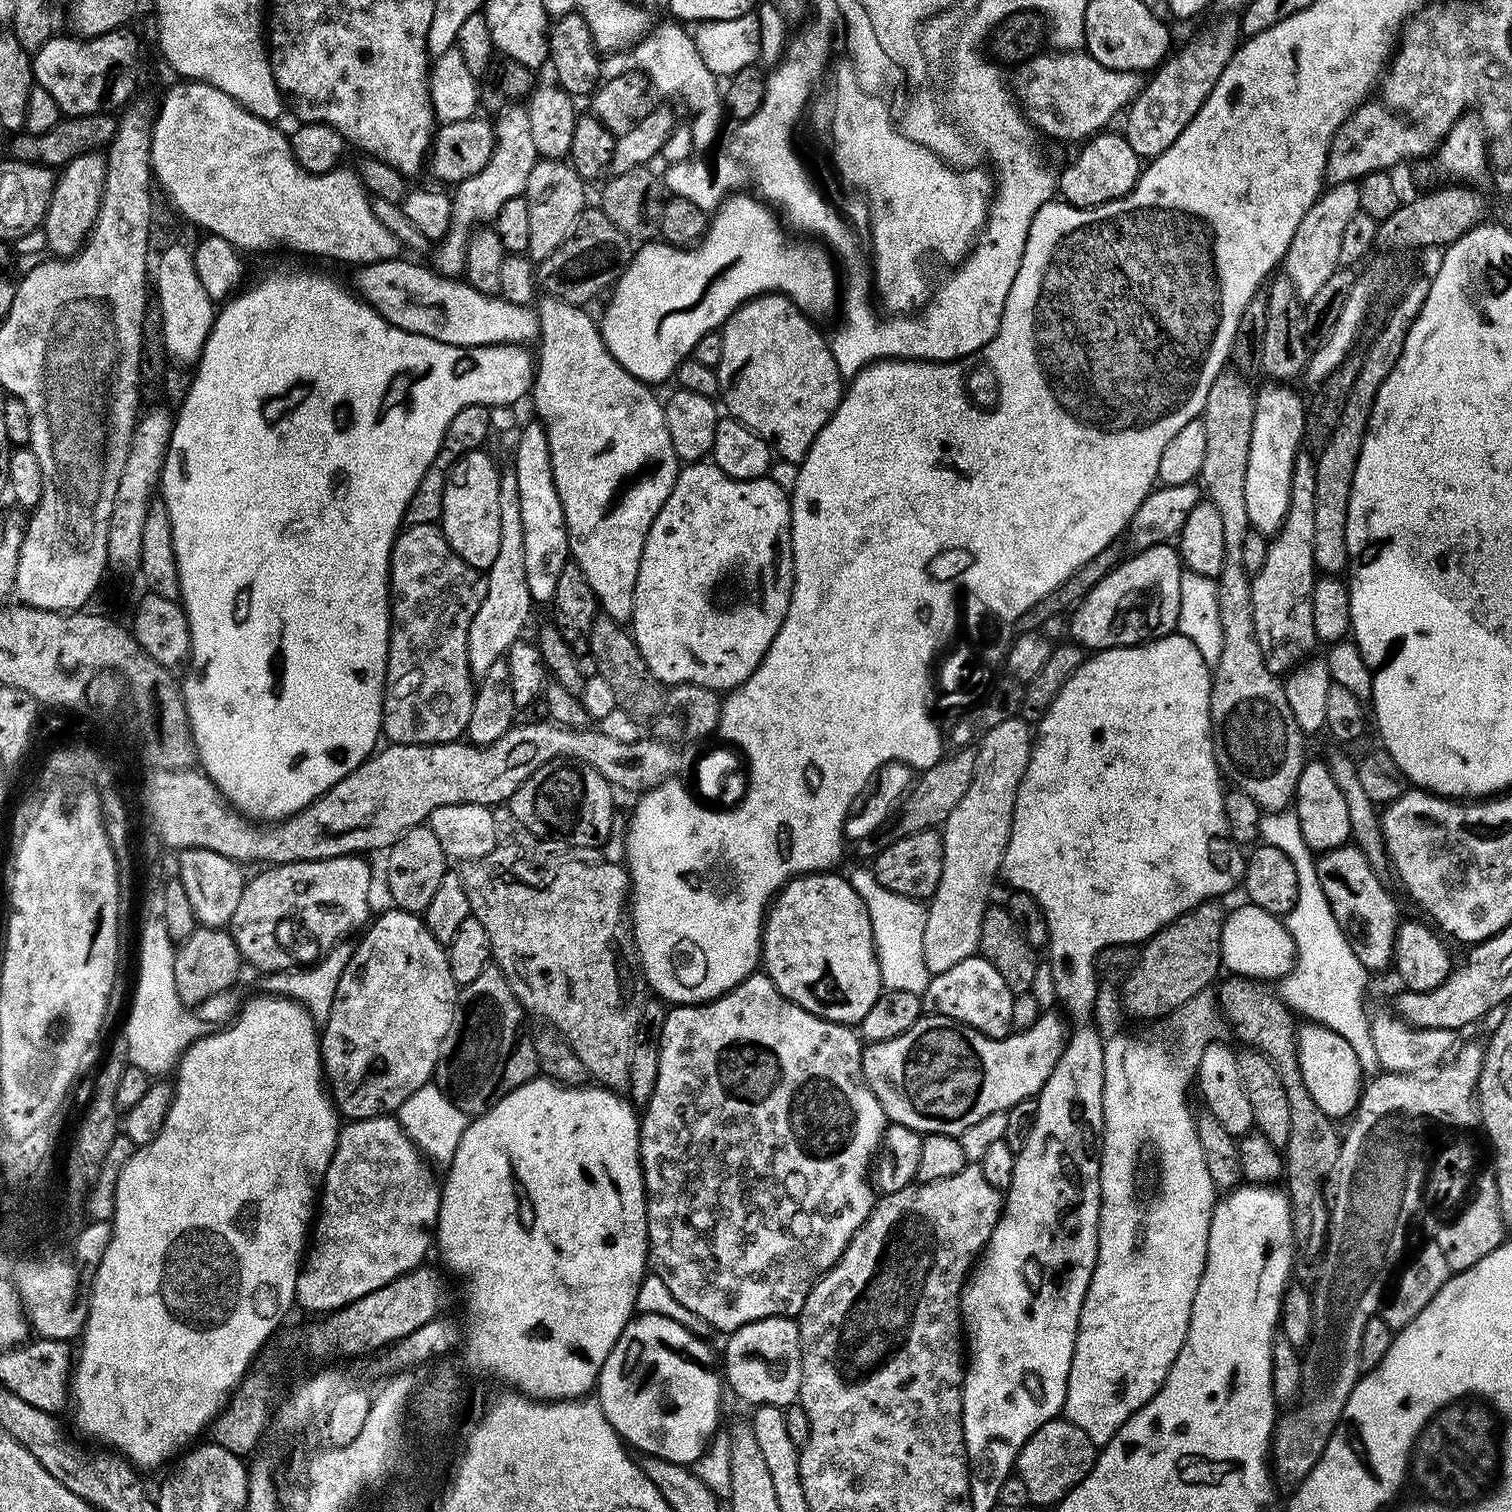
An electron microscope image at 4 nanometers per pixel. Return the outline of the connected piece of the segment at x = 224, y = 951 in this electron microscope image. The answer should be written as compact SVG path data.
M197 927L196 931L189 934L187 940L175 949L175 953L174 983L181 1002L187 1006L200 1006L212 995L227 993L242 966L240 949L237 941L232 939L231 931L219 928Z

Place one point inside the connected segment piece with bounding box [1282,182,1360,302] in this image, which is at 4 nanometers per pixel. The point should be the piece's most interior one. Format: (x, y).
(1313, 255)

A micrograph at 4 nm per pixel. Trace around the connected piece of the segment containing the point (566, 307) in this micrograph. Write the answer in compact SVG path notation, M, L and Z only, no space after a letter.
M547 294L539 297L534 311L540 322L540 360L538 356L530 401L540 415L538 423L546 430L554 486L568 527L571 559L586 574L599 611L624 626L632 618L636 579L648 531L666 498L670 498L682 464L670 442L670 430L666 430L663 403L652 397L649 385L631 376L612 357L597 321L594 316L592 320L588 310Z

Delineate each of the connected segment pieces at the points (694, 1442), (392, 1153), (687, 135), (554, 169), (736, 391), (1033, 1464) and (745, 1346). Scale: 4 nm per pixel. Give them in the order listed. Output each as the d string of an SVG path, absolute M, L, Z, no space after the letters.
M640 1314L629 1320L618 1342L614 1342L614 1350L610 1350L598 1381L599 1411L625 1445L633 1444L645 1456L657 1456L685 1466L692 1466L703 1455L721 1427L722 1376L712 1369L712 1348L708 1343L707 1339L693 1336L686 1326L659 1314Z
M381 1114L369 1120L353 1120L341 1127L318 1196L318 1215L310 1232L308 1257L303 1257L298 1274L296 1304L299 1307L323 1314L339 1312L358 1298L425 1263L424 1255L434 1244L432 1231L436 1227L442 1188L438 1180L424 1173L420 1160L420 1149L404 1133L404 1127L395 1115Z
M674 22L667 23L658 30L653 29L650 35L641 40L639 44L633 45L630 51L611 53L605 57L601 63L601 75L605 79L620 77L633 68L648 80L655 93L658 91L664 96L684 98L694 116L689 119L688 128L673 131L660 155L662 160L678 162L686 159L690 152L693 153L692 140L698 140L698 138L692 137L695 136L698 126L710 126L708 140L712 145L719 139L720 134L712 134L712 114L724 116L724 104L720 90L718 94L717 79L702 61L689 31L686 32L683 25Z
M537 159L534 170L530 170L530 182L523 194L530 206L530 246L527 255L533 261L547 260L554 250L558 250L558 246L562 246L562 242L571 238L586 207L584 188L586 182L573 170L567 159Z
M765 294L745 300L724 323L720 332L721 360L714 368L717 385L724 386L728 380L728 389L724 392L727 415L758 434L781 461L794 465L799 465L807 456L816 435L836 413L842 395L842 377L832 360L829 345L808 320L811 319L786 296Z
M1067 1418L1046 1422L1022 1446L1016 1455L1015 1471L1018 1479L1026 1482L1029 1505L1049 1504L1055 1506L1074 1486L1078 1486L1090 1474L1098 1455L1098 1446L1086 1434L1078 1430Z
M771 1316L735 1328L724 1344L722 1376L732 1392L748 1406L769 1404L788 1408L800 1394L800 1325L787 1316Z

